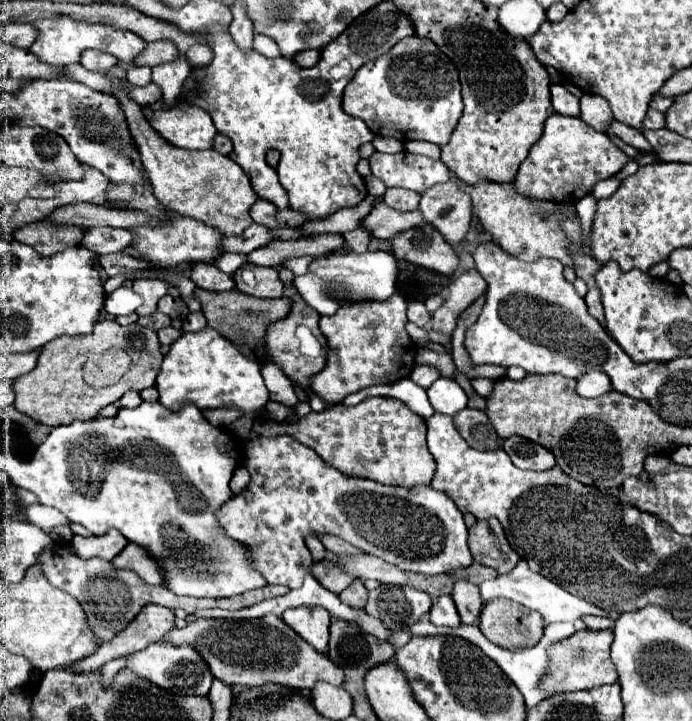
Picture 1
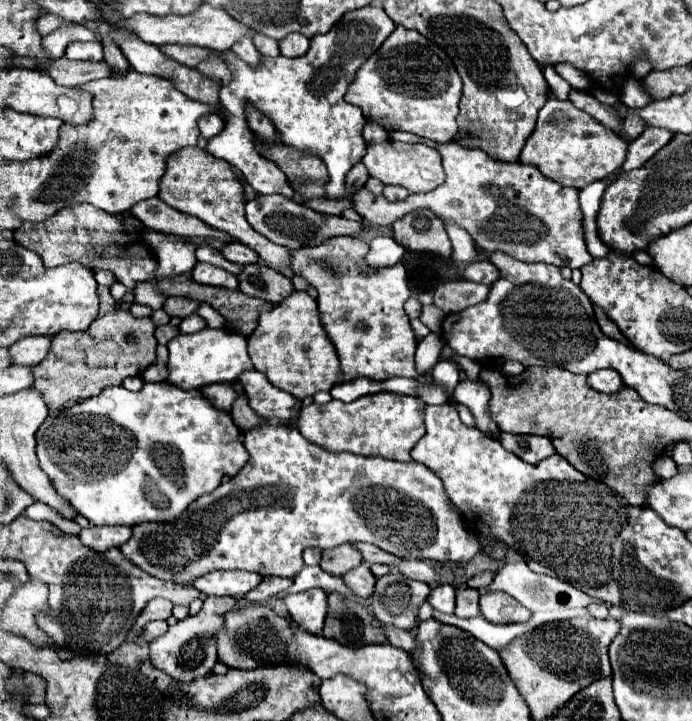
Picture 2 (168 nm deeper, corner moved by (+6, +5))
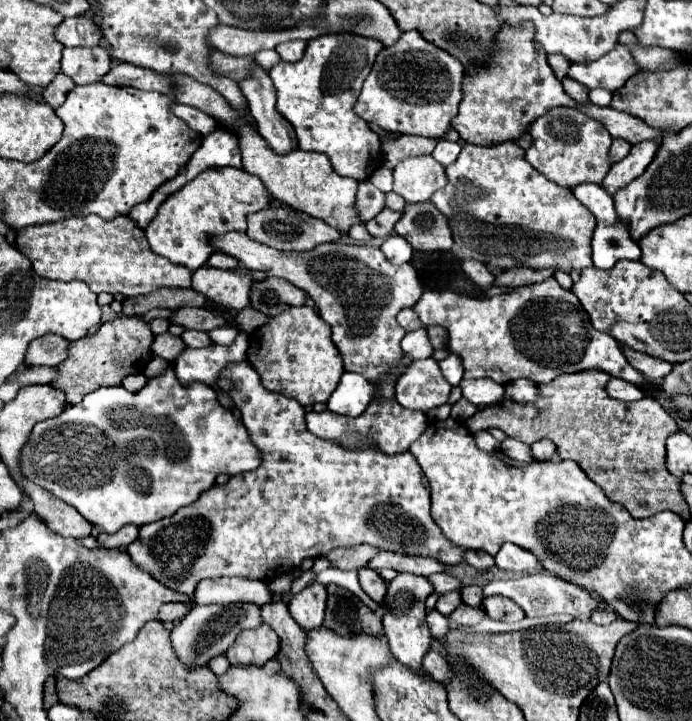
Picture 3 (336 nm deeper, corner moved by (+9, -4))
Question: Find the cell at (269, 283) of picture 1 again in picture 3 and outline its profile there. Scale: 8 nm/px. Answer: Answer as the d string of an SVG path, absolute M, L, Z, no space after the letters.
M266 277L264 281L254 281L250 289L250 305L268 317L282 313L288 307L304 305L306 295L302 289L286 279Z

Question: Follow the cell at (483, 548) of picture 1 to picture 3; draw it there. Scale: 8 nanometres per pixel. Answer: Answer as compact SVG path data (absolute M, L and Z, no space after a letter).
M470 585L470 587L462 587L460 589L460 595L462 595L462 601L466 603L466 605L470 605L470 607L480 607L480 603L482 603L482 587L478 587L478 585Z

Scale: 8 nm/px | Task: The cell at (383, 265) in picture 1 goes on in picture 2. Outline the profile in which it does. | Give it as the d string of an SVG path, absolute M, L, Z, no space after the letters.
M377 236L371 240L371 250L367 254L367 262L371 266L393 266L405 254L403 244L397 244L393 236Z

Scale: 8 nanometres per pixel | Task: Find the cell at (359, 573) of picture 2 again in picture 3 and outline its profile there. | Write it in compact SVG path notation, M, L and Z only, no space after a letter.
M368 567L360 569L358 577L360 577L360 587L372 597L372 601L380 603L384 599L384 593L386 593L386 581L382 581L382 577Z

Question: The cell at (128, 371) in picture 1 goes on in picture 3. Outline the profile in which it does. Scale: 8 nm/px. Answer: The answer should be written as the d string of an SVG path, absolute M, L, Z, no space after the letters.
M116 317L102 323L96 333L70 343L66 359L56 367L58 377L56 381L52 381L52 387L64 391L68 405L76 405L86 393L98 387L120 385L124 377L140 373L150 361L150 343L154 339L154 335L150 337L150 333L150 325L140 317Z

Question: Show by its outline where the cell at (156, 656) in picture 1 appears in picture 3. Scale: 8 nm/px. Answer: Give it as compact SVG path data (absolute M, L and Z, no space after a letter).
M232 603L232 605L194 605L194 609L172 629L170 641L174 655L182 665L188 669L196 669L202 665L208 665L210 659L222 655L236 635L242 629L252 629L262 623L260 617L260 607L258 605L248 605L248 603Z

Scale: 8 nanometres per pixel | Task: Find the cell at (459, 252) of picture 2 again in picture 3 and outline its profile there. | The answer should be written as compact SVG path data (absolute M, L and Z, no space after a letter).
M462 259L462 271L480 287L492 287L492 273L484 263L472 261L472 259Z

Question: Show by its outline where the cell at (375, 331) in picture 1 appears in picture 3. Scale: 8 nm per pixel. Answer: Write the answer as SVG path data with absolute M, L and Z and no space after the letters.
M238 231L214 235L208 243L218 251L236 257L252 271L288 279L308 293L308 297L314 299L320 317L332 327L332 341L342 355L344 371L360 373L370 383L398 379L406 371L410 359L400 347L406 331L396 323L396 315L404 307L414 307L424 291L416 269L410 263L392 265L380 249L370 245L324 243L308 253L276 251Z

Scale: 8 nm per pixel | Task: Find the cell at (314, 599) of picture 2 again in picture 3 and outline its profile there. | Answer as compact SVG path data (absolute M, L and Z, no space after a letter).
M308 585L300 593L292 595L288 609L294 621L304 629L320 629L324 621L324 601L326 601L326 587L324 585Z

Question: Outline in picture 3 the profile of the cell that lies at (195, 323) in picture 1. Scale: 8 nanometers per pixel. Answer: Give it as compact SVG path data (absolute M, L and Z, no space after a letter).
M184 331L182 335L182 341L186 343L186 347L206 347L206 345L210 345L212 341L210 341L210 337L204 333L204 331Z

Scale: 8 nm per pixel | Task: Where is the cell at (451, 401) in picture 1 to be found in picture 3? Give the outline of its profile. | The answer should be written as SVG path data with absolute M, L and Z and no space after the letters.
M448 355L444 361L440 361L440 369L442 369L442 375L444 379L450 383L450 385L458 385L460 379L462 379L462 365L460 365L460 359L454 357L454 355Z

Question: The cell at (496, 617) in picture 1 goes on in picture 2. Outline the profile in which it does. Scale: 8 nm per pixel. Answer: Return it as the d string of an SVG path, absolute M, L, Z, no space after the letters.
M485 590L481 594L481 614L495 624L509 624L509 622L525 622L531 612L519 604L513 596L503 594L503 592L491 592Z

